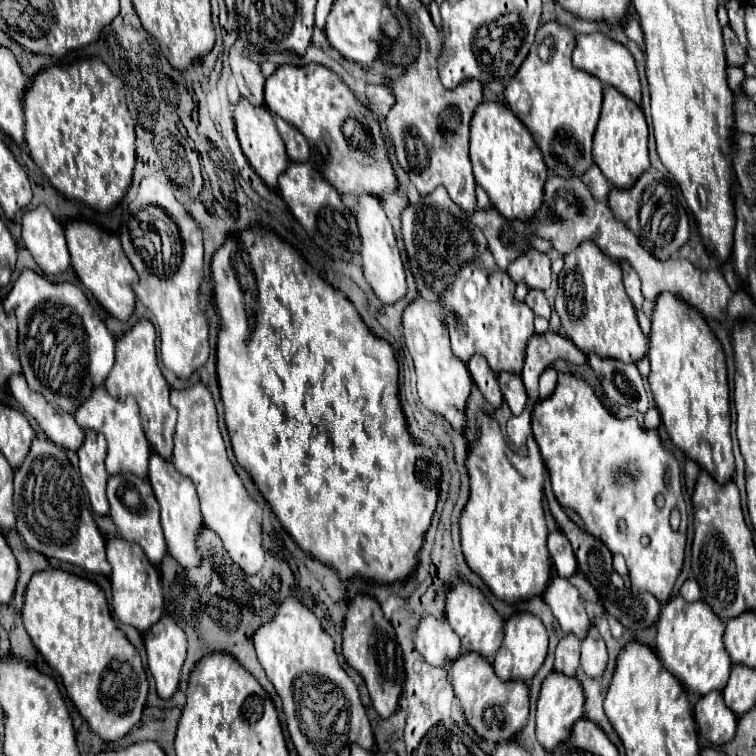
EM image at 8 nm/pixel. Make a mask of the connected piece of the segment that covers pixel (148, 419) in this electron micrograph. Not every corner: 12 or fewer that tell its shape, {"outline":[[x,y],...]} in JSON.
{"outline":[[139,319],[115,341],[105,389],[135,397],[143,431],[173,455],[177,411],[155,355],[155,327]]}

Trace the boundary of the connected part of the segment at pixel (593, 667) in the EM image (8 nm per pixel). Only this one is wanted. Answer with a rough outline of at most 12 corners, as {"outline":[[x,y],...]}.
{"outline":[[591,627],[581,641],[581,667],[599,679],[607,665],[603,637]]}

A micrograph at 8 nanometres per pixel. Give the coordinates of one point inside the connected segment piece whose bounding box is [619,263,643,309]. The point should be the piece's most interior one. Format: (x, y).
(632, 284)

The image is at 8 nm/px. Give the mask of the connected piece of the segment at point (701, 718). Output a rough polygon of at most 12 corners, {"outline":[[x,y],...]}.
{"outline":[[721,691],[697,701],[699,733],[713,745],[729,743],[737,717]]}

